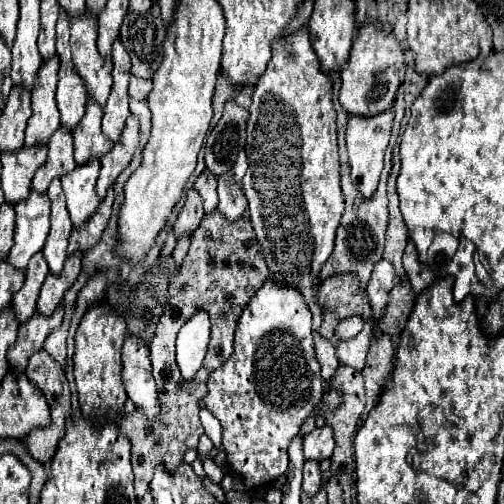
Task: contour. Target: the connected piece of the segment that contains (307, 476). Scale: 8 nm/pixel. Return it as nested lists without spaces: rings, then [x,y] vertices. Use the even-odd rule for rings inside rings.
[[[307,459],[305,467],[303,467],[303,491],[313,495],[317,493],[317,489],[321,487],[321,469],[319,469],[319,461]]]

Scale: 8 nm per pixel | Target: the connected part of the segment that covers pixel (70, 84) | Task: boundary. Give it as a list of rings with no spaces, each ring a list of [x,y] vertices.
[[[65,9],[59,11],[59,21],[57,21],[57,55],[61,59],[59,83],[57,83],[57,107],[61,113],[61,123],[71,131],[85,115],[87,89],[71,61],[69,19],[65,15]]]

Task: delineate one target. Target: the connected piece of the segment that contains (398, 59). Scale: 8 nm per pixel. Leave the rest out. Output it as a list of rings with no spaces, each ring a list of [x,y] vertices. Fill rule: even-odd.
[[[363,23],[357,29],[349,59],[345,63],[345,69],[341,71],[339,101],[343,109],[351,115],[371,117],[393,107],[395,93],[401,85],[399,79],[401,67],[405,67],[405,47],[401,47],[393,29],[381,23]]]

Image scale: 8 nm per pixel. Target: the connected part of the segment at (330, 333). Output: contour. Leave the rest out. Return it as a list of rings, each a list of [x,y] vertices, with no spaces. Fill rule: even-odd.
[[[337,273],[325,279],[319,287],[319,303],[325,313],[319,335],[329,341],[335,341],[335,327],[341,319],[361,317],[363,321],[369,321],[373,317],[369,297],[361,291],[361,283],[353,273]]]

